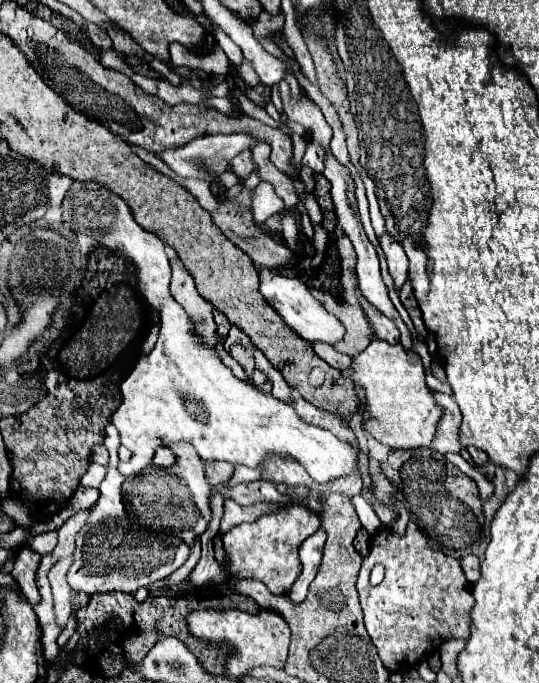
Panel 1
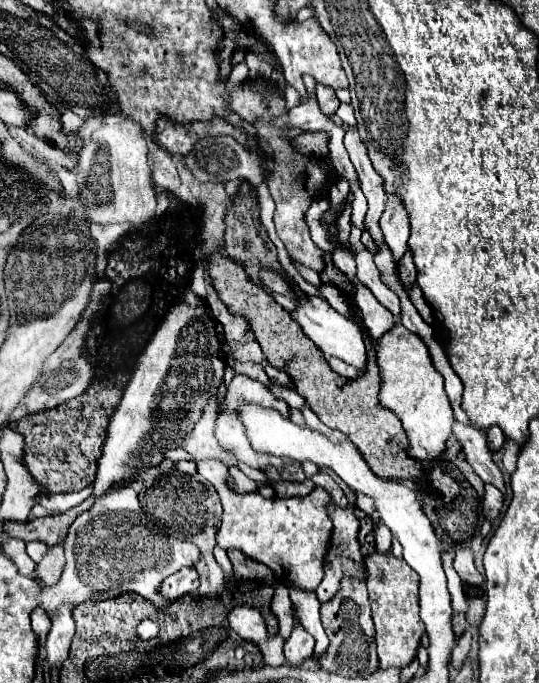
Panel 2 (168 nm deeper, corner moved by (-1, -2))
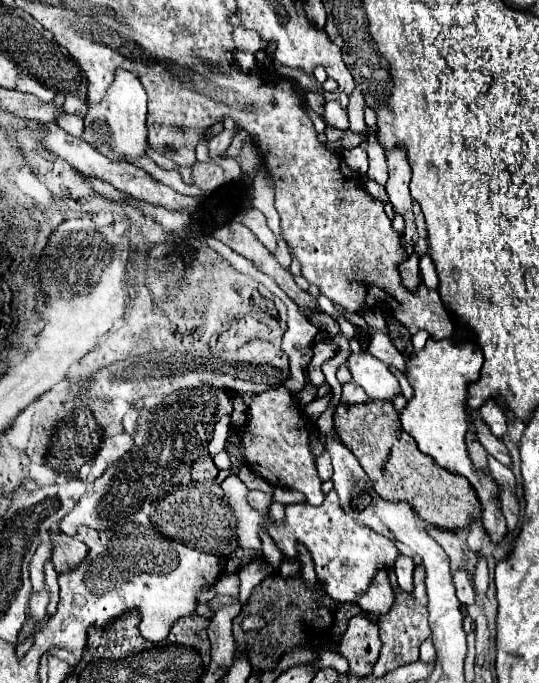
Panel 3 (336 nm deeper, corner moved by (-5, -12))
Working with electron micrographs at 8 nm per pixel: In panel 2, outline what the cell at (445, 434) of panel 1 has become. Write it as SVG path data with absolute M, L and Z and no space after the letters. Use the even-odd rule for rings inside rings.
M461 422L453 424L453 436L461 444L467 462L473 466L473 470L479 474L479 478L485 484L493 484L505 494L505 480L499 470L499 466L493 462L493 452L487 446L487 436L475 428L461 426Z

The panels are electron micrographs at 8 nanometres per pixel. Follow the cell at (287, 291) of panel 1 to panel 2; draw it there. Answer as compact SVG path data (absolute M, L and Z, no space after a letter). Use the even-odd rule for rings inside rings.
M309 296L307 300L297 300L297 310L295 310L295 320L301 324L303 332L315 342L315 346L323 352L325 358L335 356L347 364L351 364L357 370L363 370L367 364L367 350L365 350L365 340L363 340L363 332L357 324L349 322L345 316L341 316L337 310L333 310L329 306L327 300L317 298L317 296Z

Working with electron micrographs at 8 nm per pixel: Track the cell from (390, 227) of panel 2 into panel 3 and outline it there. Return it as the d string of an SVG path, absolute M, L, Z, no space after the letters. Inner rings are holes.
M393 150L387 154L387 166L389 166L389 180L385 184L389 202L393 204L393 210L403 216L405 220L405 230L403 230L403 240L405 244L413 242L415 236L415 214L413 214L413 200L409 194L409 182L411 182L411 168L407 162L405 152Z

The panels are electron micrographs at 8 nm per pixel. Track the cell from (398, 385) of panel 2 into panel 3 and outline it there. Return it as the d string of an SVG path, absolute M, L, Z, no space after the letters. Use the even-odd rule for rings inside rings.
M427 340L425 348L417 354L413 354L407 360L405 376L413 388L413 398L407 402L407 406L399 412L399 420L407 434L411 434L419 446L419 450L435 460L441 468L465 476L473 488L479 494L479 502L483 506L483 524L489 532L493 544L499 542L499 538L505 536L507 526L505 518L499 508L497 498L497 486L489 478L489 472L477 472L469 458L465 448L465 432L467 432L467 384L475 382L479 378L483 366L481 348L473 342L453 344L451 340Z

